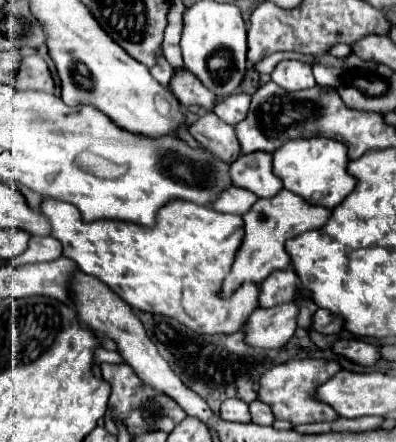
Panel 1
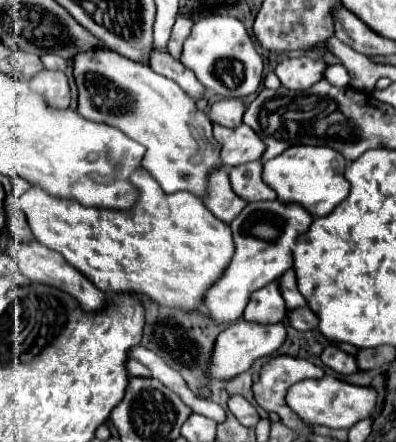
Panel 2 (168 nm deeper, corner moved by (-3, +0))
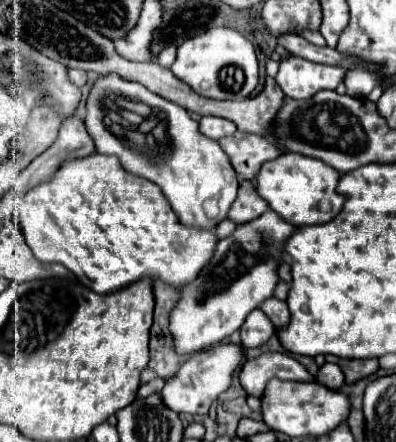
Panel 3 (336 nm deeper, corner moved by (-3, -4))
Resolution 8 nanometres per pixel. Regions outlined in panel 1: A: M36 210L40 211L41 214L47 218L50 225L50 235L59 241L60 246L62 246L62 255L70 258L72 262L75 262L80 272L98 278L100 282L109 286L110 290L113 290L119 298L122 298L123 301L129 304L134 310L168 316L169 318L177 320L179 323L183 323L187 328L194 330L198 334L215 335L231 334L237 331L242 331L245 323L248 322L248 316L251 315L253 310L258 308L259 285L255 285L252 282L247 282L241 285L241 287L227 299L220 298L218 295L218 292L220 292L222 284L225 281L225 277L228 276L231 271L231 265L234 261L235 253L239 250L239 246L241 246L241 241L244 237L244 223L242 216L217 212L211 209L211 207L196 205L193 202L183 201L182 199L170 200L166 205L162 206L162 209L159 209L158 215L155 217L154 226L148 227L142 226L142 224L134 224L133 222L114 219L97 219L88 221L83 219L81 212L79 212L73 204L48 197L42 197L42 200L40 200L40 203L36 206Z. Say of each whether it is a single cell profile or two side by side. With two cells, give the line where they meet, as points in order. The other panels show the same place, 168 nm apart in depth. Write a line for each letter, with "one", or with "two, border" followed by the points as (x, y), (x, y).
A: one

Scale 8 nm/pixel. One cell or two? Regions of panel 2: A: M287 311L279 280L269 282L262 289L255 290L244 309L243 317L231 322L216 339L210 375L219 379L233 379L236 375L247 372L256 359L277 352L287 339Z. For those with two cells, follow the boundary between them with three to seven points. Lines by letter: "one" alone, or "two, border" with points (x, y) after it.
A: two, border (242, 319), (260, 323), (285, 322)

